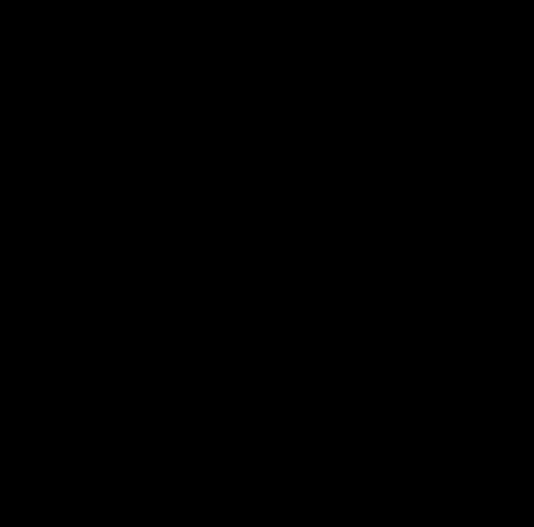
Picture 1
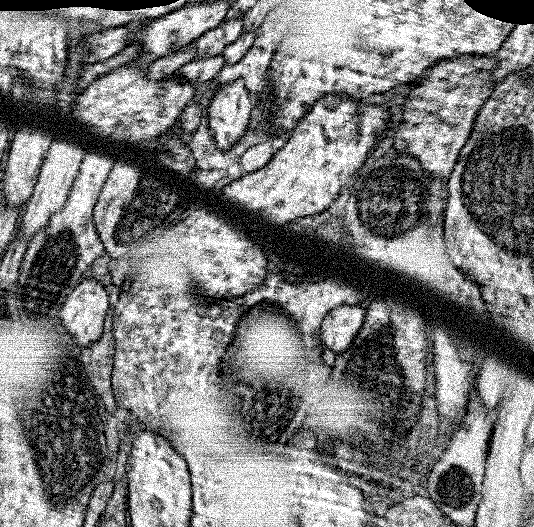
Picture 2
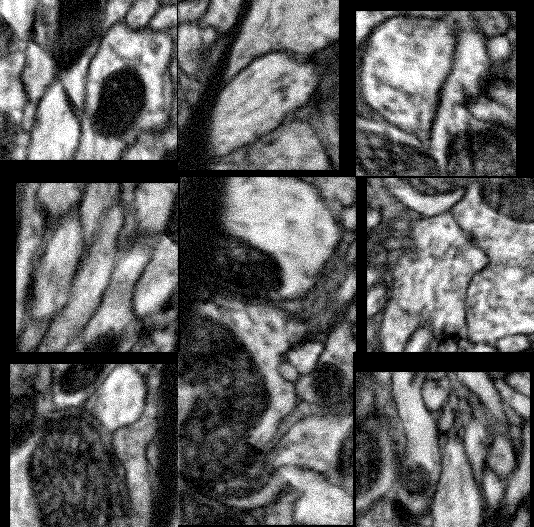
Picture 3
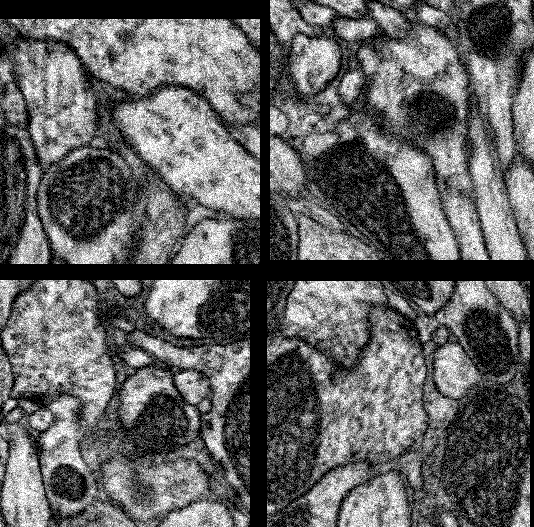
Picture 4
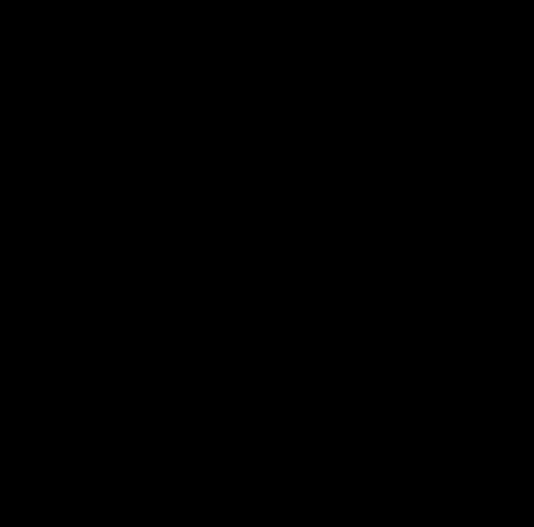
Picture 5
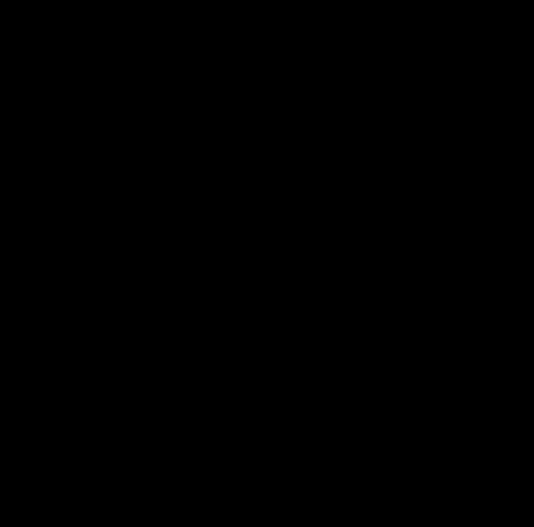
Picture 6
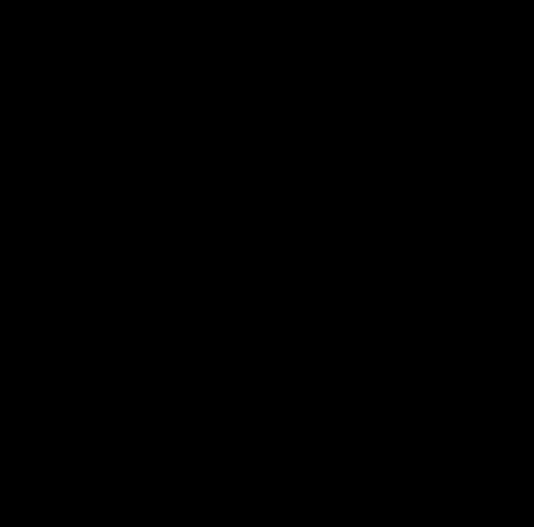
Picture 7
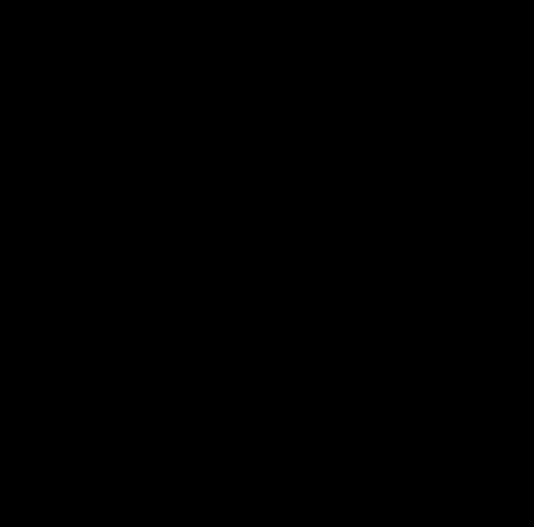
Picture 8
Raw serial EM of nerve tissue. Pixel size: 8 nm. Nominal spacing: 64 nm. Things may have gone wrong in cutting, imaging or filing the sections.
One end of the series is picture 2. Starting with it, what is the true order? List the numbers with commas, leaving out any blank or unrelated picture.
2, 4, 3

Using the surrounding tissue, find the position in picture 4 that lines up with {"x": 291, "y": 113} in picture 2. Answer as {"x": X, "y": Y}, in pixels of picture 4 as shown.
{"x": 216, "y": 96}

